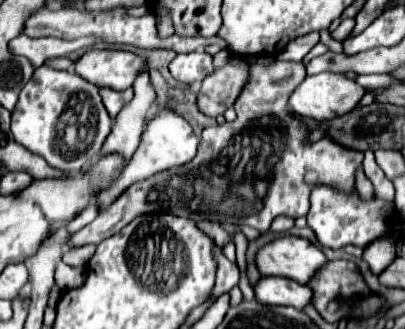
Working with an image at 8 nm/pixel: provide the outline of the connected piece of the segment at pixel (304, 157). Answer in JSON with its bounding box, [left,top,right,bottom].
[71,61,363,247]

